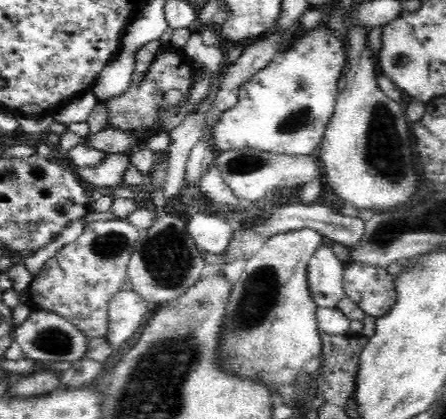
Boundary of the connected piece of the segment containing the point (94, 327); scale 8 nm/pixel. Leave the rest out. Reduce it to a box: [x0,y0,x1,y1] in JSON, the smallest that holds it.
[29,218,140,338]

